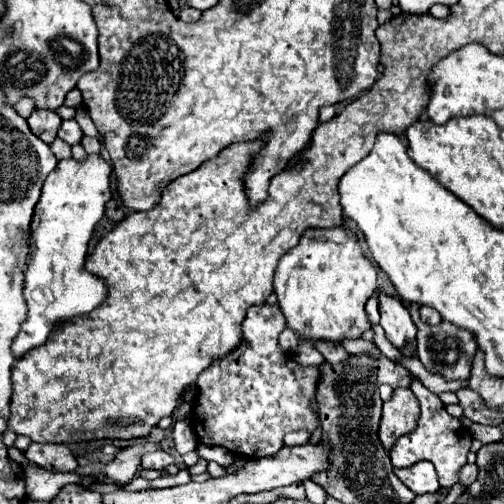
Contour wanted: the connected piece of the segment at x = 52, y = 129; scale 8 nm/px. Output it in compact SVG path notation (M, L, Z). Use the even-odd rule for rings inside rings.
M34 110L32 118L28 118L28 126L32 128L32 132L46 144L52 144L52 140L58 136L60 124L62 124L62 118L50 110ZM30 120L32 120L32 126L30 126Z

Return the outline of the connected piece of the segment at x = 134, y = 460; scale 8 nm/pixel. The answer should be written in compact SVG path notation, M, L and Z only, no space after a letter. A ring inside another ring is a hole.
M142 442L142 444L132 444L132 446L126 446L122 448L116 458L104 468L104 476L116 484L126 484L130 482L134 476L136 476L136 470L138 470L138 464L140 464L140 458L146 454L146 452L152 452L152 450L162 450L160 444L156 442Z

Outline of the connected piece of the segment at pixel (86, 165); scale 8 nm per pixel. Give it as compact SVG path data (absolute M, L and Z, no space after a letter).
M90 154L84 162L76 162L74 158L58 162L58 168L46 178L42 196L34 208L32 232L28 238L28 264L24 268L24 298L28 304L28 316L12 340L12 354L16 360L32 348L44 344L58 322L90 314L106 300L106 280L88 272L84 262L92 232L104 216L104 206L112 196L110 172L112 168L100 154Z

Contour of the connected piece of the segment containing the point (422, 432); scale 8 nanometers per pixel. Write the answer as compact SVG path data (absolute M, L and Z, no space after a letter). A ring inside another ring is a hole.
M410 374L410 376L412 376L410 388L416 394L416 398L420 400L422 416L418 420L418 426L412 430L412 434L400 436L396 440L396 444L392 446L392 450L390 450L392 466L394 468L408 468L408 466L412 466L412 464L416 464L420 460L430 460L436 466L436 472L440 476L440 484L444 488L450 488L450 486L454 486L458 482L456 472L466 464L466 454L470 452L470 442L472 442L470 430L460 426L460 422L446 412L440 398L434 392L430 392L420 382L420 378L416 378L414 374Z

